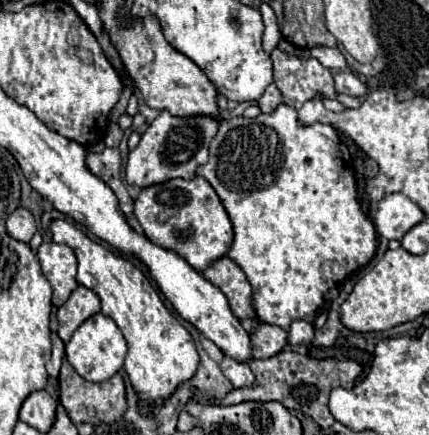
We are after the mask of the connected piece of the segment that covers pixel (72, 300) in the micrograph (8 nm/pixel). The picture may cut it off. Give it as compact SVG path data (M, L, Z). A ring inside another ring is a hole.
M79 285L71 293L71 297L57 309L57 319L59 319L59 331L57 333L59 333L59 337L71 337L73 331L85 319L89 319L91 315L95 315L99 311L101 311L99 297L91 289Z

